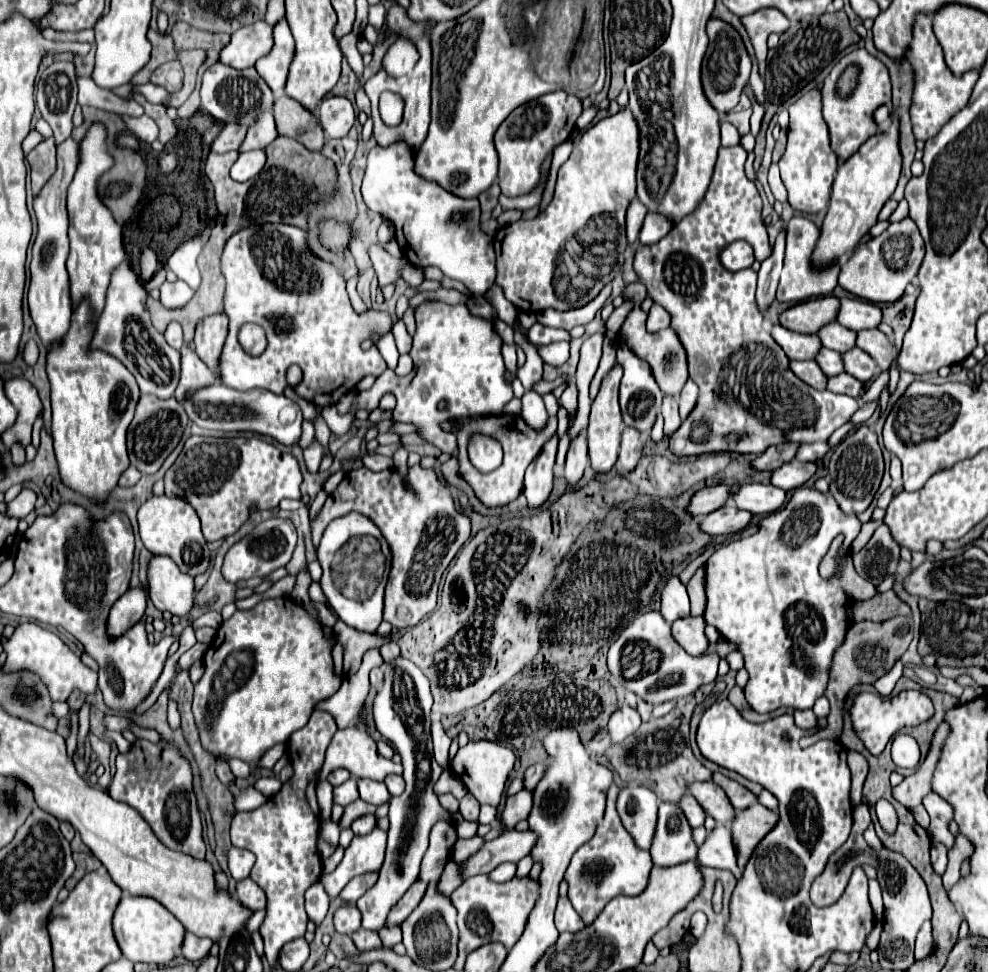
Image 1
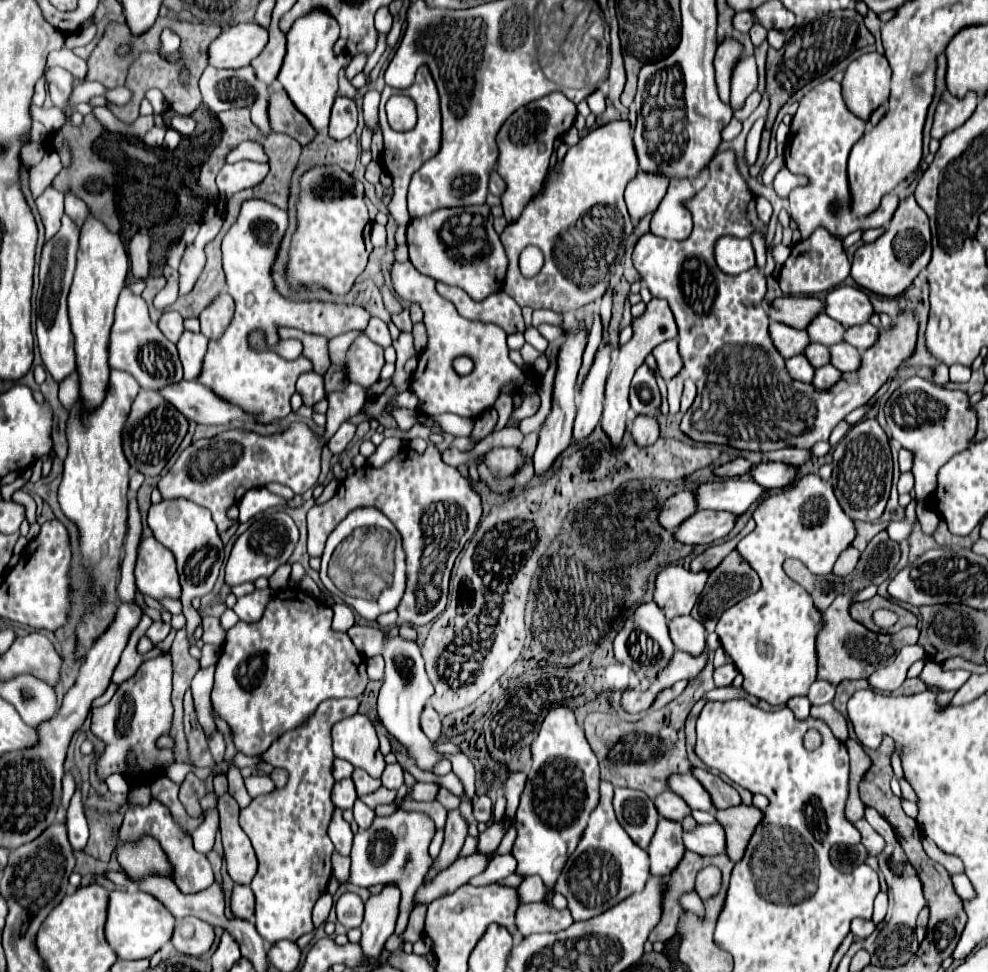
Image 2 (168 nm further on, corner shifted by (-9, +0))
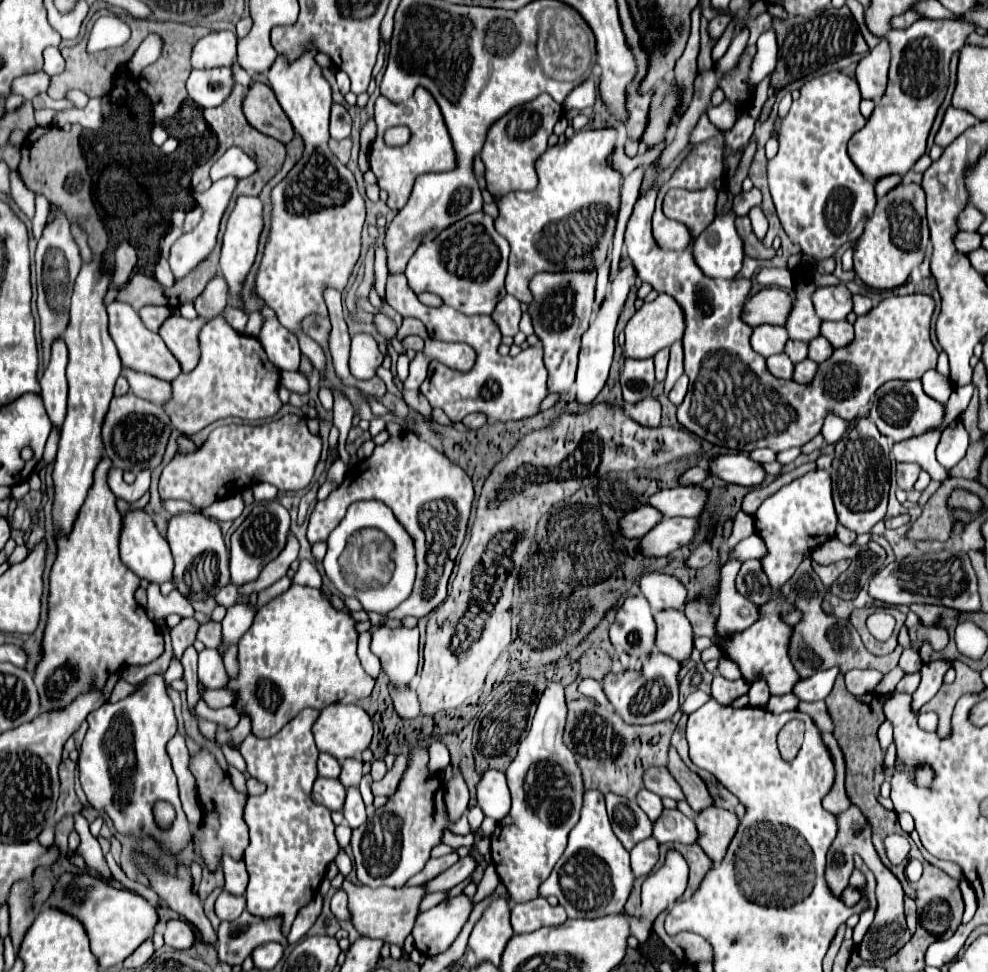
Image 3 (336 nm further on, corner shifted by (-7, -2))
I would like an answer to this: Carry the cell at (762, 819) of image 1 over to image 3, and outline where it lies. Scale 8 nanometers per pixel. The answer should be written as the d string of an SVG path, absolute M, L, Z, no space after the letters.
M710 806L708 810L702 810L694 822L700 832L698 846L702 846L712 862L720 864L724 860L724 854L728 852L728 842L732 842L736 834L740 818L736 816L736 812Z

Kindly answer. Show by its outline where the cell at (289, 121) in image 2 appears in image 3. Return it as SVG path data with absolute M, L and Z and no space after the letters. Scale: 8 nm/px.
M254 82L248 88L248 94L244 98L244 114L246 114L246 120L256 130L284 144L292 142L292 138L296 136L296 132L292 130L290 118L284 114L282 106L278 104L272 88L262 82Z

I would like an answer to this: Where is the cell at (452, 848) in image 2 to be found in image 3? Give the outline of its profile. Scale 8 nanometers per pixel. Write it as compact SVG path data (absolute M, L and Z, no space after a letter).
M456 770L456 776L446 784L446 808L452 820L462 818L468 810L468 788Z

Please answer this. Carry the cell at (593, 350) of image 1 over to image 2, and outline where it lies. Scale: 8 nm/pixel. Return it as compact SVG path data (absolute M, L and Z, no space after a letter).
M610 285L610 287L608 288L608 290L606 291L605 295L601 300L600 316L602 319L604 330L607 330L611 319L612 292L613 292L613 286Z

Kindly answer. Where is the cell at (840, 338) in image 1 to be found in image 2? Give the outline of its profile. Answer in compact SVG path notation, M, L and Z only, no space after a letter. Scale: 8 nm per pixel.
M820 312L820 314L806 326L806 332L808 332L810 342L818 342L818 344L830 346L830 344L842 342L844 326L838 324L836 320L830 320L830 316L826 316L824 312Z

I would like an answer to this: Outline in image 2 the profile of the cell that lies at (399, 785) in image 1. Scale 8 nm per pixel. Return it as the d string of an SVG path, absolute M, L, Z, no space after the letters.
M388 764L382 772L382 784L386 788L400 788L404 784L404 778L402 778L402 766L400 764Z

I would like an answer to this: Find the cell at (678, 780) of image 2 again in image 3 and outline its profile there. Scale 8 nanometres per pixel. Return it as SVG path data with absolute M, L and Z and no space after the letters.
M648 768L644 772L644 788L662 798L672 798L676 802L684 800L684 792L680 790L680 784L672 778L670 770L666 768Z

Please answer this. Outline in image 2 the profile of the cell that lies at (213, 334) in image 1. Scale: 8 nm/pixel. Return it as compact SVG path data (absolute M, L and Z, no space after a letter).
M218 294L200 314L200 328L206 338L218 338L230 324L230 316L234 314L234 300L230 294Z

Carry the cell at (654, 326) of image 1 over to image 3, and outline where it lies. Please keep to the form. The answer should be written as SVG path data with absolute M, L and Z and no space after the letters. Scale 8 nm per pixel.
M658 294L654 302L644 302L640 310L628 320L626 324L626 344L624 344L624 358L650 358L658 350L672 346L672 342L682 340L684 334L684 314L680 306L668 294Z

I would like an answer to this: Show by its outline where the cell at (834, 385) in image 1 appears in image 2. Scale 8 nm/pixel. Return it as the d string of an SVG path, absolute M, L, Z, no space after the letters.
M826 364L822 368L818 368L814 372L814 378L812 378L812 386L814 388L828 388L830 384L834 384L834 380L838 380L838 372L832 368L832 364Z

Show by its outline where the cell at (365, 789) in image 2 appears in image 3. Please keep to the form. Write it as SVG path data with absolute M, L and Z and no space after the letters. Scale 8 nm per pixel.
M344 760L342 762L342 774L338 776L340 782L344 784L344 788L352 788L352 786L360 786L362 780L362 760Z

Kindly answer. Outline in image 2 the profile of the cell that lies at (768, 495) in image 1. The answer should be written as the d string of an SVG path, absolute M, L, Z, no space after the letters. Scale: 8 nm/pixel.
M726 478L718 482L704 482L694 490L698 510L724 510L732 514L742 514L752 502L762 498L762 486L752 480Z

